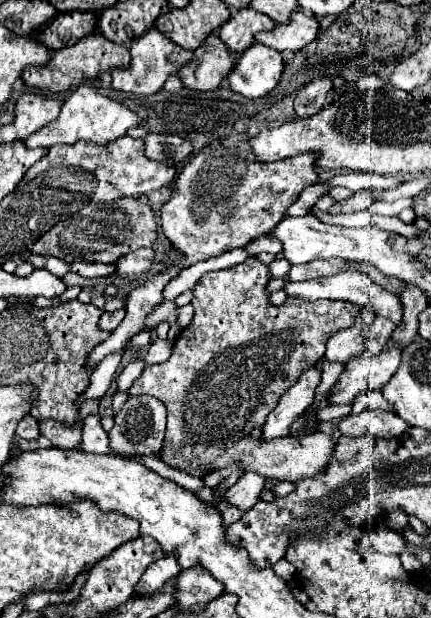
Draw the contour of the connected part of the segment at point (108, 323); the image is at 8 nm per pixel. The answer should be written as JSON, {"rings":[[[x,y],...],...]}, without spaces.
{"rings":[[[118,309],[118,311],[112,311],[112,313],[106,313],[106,311],[104,311],[102,317],[100,317],[100,321],[98,321],[98,325],[100,325],[100,329],[104,329],[104,331],[114,331],[114,329],[122,323],[124,315],[126,315],[124,309]]]}

